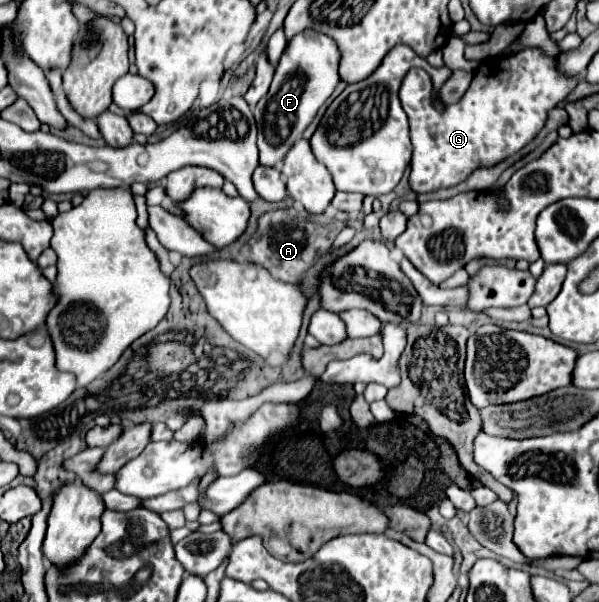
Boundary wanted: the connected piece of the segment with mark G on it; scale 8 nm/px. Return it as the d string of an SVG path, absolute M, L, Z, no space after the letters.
M524 49L510 57L494 57L484 61L474 79L458 103L444 105L444 111L434 107L434 99L438 93L432 87L432 79L424 69L412 69L402 81L400 87L400 101L410 119L410 139L414 145L412 153L412 173L410 173L410 187L416 193L436 191L440 187L452 187L464 181L476 167L492 167L502 159L510 157L512 153L520 151L526 143L534 139L534 135L544 127L548 111L556 107L558 101L566 99L566 95L576 87L578 77L564 77L558 71L556 57L544 57L540 49Z

